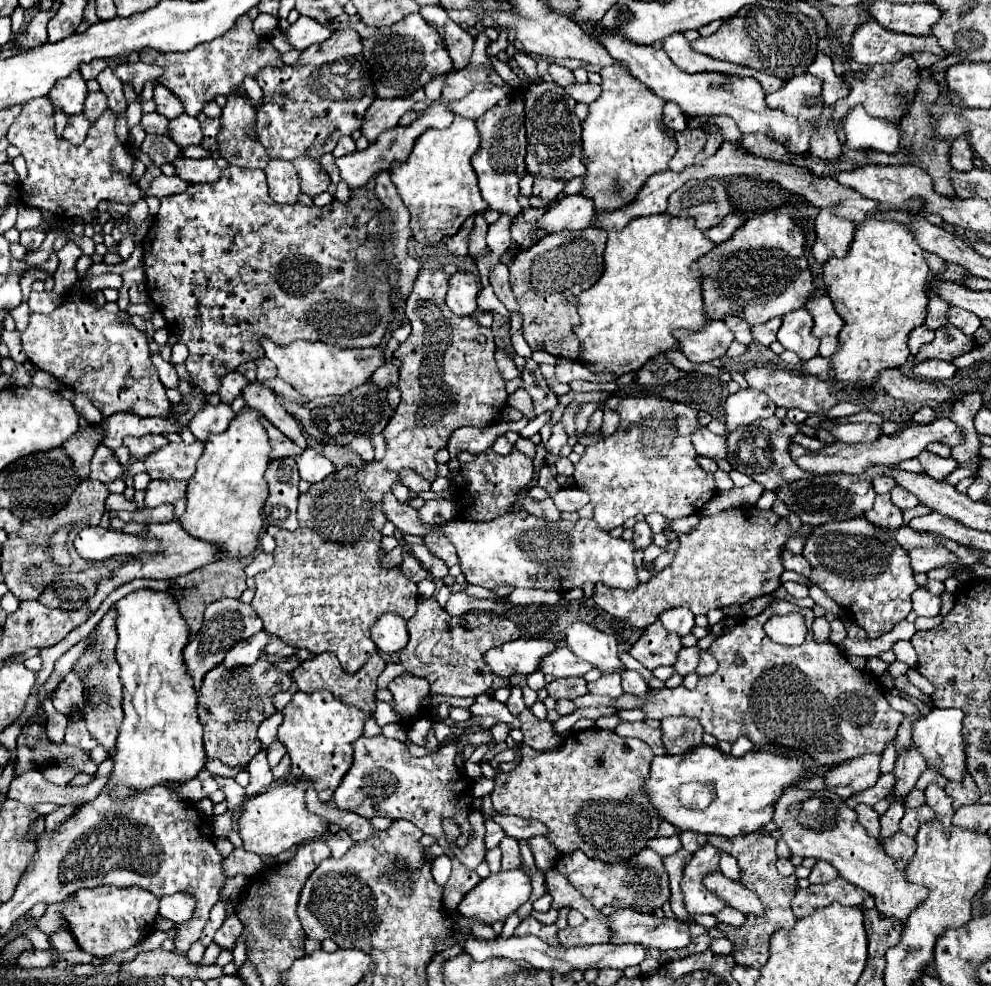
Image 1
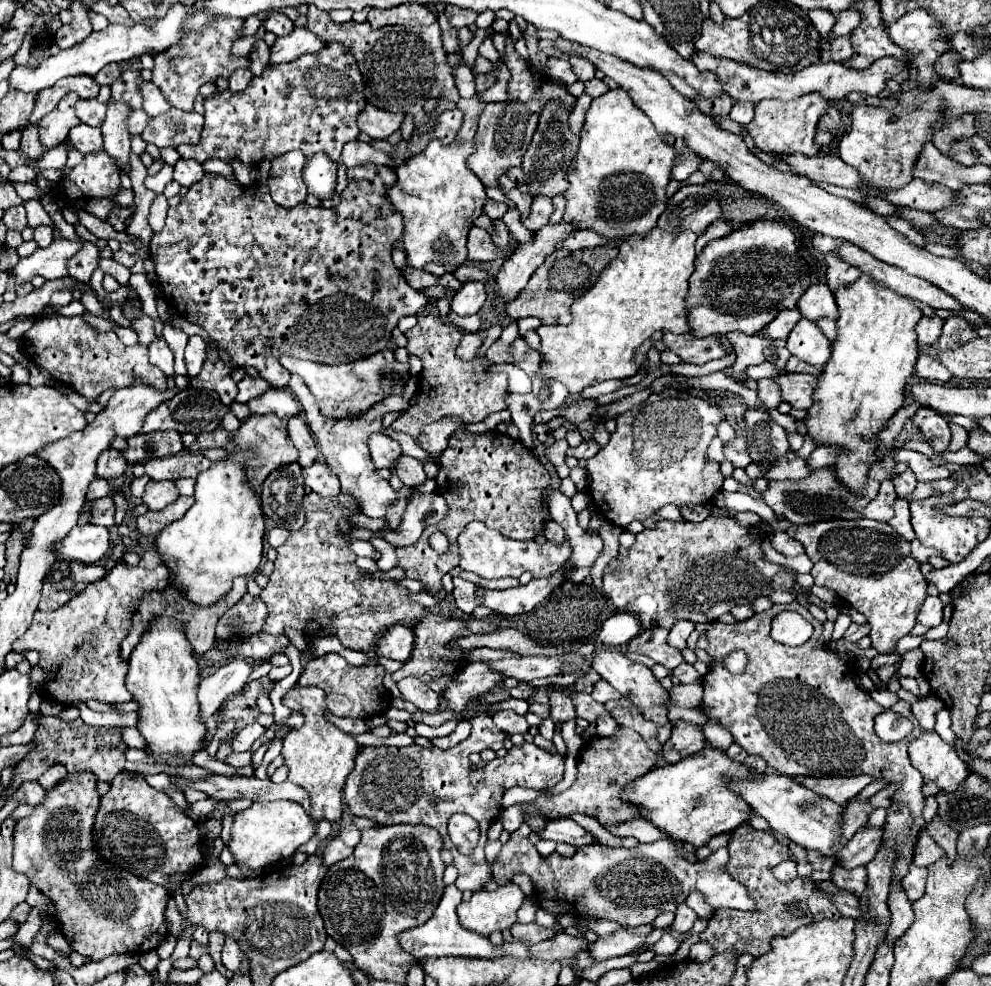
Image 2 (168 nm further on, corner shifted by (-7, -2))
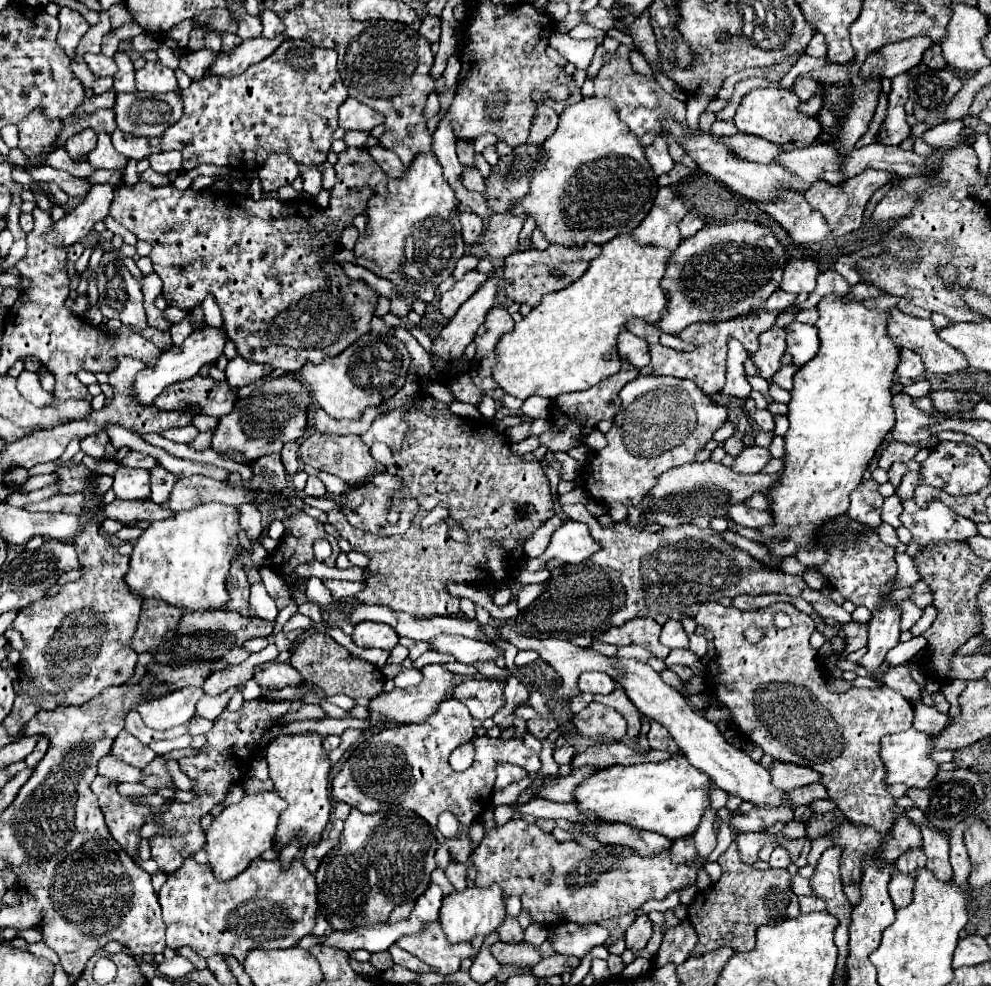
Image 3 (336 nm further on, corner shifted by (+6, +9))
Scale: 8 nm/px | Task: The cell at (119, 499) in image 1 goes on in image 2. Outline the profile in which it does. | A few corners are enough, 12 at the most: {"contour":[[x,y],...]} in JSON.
{"contour":[[111,495],[97,499],[93,523],[115,525],[115,501]]}

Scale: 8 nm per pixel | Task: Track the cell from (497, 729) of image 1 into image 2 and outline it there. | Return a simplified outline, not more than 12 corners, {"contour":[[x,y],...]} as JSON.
{"contour":[[515,711],[493,713],[493,721],[507,735],[529,731],[525,717]]}

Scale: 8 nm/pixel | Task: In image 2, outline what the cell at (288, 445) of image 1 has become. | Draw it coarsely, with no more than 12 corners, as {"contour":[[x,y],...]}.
{"contour":[[251,415],[233,433],[257,451],[247,475],[261,487],[279,465],[297,461],[285,419]]}

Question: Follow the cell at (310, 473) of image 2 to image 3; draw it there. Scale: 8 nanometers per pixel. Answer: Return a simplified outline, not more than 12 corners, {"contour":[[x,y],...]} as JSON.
{"contour":[[308,476],[304,492],[324,496],[326,486],[316,476]]}

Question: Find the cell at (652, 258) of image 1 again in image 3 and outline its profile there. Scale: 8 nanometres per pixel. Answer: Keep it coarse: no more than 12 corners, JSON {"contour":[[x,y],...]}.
{"contour":[[630,234],[498,340],[520,400],[620,370],[630,318],[660,320],[670,250]]}

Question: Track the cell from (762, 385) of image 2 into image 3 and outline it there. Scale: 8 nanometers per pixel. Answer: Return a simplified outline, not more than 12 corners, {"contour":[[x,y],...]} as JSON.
{"contour":[[786,328],[760,334],[752,356],[764,380],[780,368],[786,350]]}

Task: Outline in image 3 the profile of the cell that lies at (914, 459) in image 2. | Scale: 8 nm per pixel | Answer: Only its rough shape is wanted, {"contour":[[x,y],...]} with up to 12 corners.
{"contour":[[916,460],[896,462],[888,470],[888,482],[898,488],[902,476],[920,470]]}

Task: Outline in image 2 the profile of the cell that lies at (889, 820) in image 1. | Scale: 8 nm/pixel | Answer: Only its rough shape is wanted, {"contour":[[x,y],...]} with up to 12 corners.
{"contour":[[891,879],[891,927],[885,943],[893,945],[911,927],[913,909],[897,879]]}

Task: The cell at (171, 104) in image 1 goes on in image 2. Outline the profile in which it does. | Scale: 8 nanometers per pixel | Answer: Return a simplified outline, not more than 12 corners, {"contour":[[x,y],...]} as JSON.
{"contour":[[141,79],[143,109],[149,117],[171,109],[155,83]]}

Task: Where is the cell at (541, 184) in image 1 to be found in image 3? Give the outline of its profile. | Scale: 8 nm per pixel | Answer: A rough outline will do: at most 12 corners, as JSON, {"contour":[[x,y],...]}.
{"contour":[[490,214],[480,246],[492,258],[518,250],[524,218]]}

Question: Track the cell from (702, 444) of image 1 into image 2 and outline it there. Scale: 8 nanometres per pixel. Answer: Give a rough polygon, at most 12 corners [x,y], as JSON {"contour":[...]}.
{"contour":[[735,437],[723,443],[725,459],[733,467],[747,467],[747,439]]}

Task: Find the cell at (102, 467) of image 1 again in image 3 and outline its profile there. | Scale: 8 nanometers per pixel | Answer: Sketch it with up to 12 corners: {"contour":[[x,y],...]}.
{"contour":[[106,432],[82,438],[82,450],[88,456],[104,458],[108,442]]}

